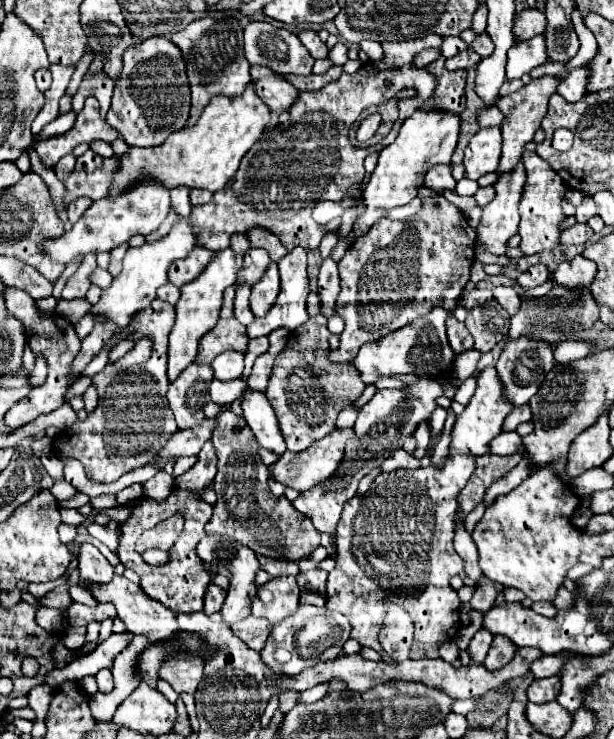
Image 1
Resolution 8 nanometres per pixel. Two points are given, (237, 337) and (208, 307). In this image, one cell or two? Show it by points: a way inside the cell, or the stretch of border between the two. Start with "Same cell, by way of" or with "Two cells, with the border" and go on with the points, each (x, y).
Two cells, with the border (195, 362), (201, 338), (208, 331), (211, 331), (218, 322), (223, 305), (224, 291), (229, 286), (236, 285)

